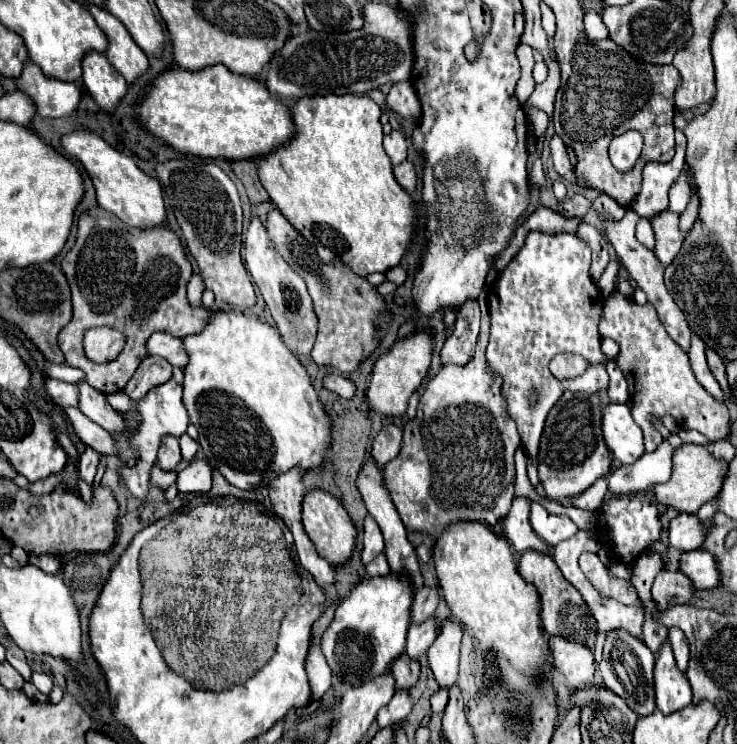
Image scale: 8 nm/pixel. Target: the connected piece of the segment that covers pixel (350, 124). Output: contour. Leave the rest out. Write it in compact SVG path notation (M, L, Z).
M304 96L292 108L298 138L294 136L292 142L278 148L268 158L262 158L258 164L260 182L268 190L270 200L292 222L292 226L314 248L318 248L320 258L326 262L340 258L344 264L350 264L350 268L358 276L386 272L398 266L402 256L408 252L418 218L414 200L396 182L388 154L382 148L380 116L382 108L376 106L368 96Z

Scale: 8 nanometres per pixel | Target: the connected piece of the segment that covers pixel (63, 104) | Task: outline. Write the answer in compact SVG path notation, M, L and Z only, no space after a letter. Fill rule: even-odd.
M32 62L26 64L22 76L14 84L36 102L40 116L66 118L72 116L80 106L82 90L76 84L46 78Z

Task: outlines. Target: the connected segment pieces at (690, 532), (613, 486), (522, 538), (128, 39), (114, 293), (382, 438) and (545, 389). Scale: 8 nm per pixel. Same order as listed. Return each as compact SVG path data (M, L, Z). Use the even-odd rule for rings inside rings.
M678 514L670 522L670 546L680 550L696 550L704 542L704 524L696 514Z
M664 440L656 452L640 456L640 460L630 466L616 468L610 476L610 494L628 496L666 482L672 472L672 452L674 448Z
M512 502L512 508L508 512L508 516L504 516L504 520L498 520L494 524L494 530L498 536L506 538L506 542L510 544L512 550L516 552L524 552L524 550L540 550L540 552L548 552L550 544L546 540L542 540L528 522L528 514L530 514L530 506L528 502Z
M86 6L86 8L92 12L96 22L108 36L110 46L106 50L108 52L106 58L110 60L110 64L116 66L116 70L126 78L128 84L136 82L148 70L148 56L134 44L132 36L118 18L114 18L110 12L98 6Z
M104 208L88 210L78 220L78 238L74 248L64 256L62 270L68 276L70 288L72 288L72 304L74 304L74 316L66 328L58 334L58 346L66 356L66 364L80 368L86 372L88 384L104 394L122 392L132 374L136 372L138 364L148 356L146 340L154 332L168 332L172 336L184 338L190 334L198 334L204 330L208 320L212 318L212 310L204 308L202 304L192 306L186 296L186 284L192 276L190 260L186 258L186 252L180 244L180 238L170 228L152 228L152 230L138 230L132 226L126 226L122 220L112 216L112 212L106 212ZM92 326L110 326L126 334L126 346L122 354L106 364L96 364L86 358L82 348L84 328Z
M390 424L380 430L380 434L372 442L372 452L370 456L380 464L388 464L396 454L400 454L402 448L402 428L396 424Z
M528 232L526 242L518 252L518 256L506 266L506 270L492 282L488 290L488 308L492 322L490 322L490 344L486 348L486 358L494 374L500 374L504 380L502 390L508 402L508 414L518 424L522 448L526 456L532 460L538 458L538 444L546 414L558 402L564 390L594 394L608 388L608 372L606 372L608 358L600 350L602 338L598 334L598 322L600 322L600 312L604 308L602 304L604 298L588 270L590 270L590 248L576 234ZM560 352L580 354L588 362L586 372L572 380L554 378L548 370L548 362Z

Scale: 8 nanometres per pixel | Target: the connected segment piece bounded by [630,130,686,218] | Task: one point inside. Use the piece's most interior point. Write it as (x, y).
(652, 199)

